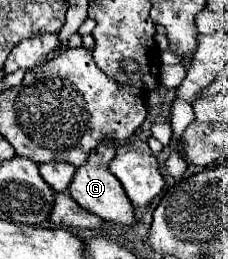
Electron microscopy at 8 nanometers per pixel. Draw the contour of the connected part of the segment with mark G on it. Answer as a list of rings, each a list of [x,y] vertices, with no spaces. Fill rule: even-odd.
[[[102,139],[100,147],[96,147],[96,151],[92,151],[92,155],[88,155],[88,161],[76,169],[76,175],[74,175],[68,191],[70,191],[72,199],[76,203],[80,203],[80,207],[102,217],[104,221],[130,225],[130,223],[134,223],[134,207],[132,207],[132,203],[128,203],[128,197],[124,195],[120,181],[110,173],[110,161],[112,161],[114,153],[116,153],[116,145],[110,139]]]

